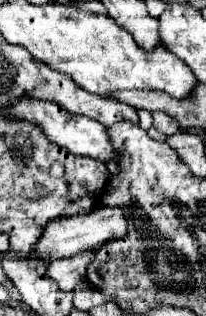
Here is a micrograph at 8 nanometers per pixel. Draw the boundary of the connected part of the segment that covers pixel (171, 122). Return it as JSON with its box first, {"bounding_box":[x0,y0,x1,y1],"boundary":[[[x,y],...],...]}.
{"bounding_box":[152,112,180,136],"boundary":[[[154,112],[152,116],[154,116],[154,128],[160,130],[160,132],[164,132],[166,136],[172,136],[172,134],[176,134],[180,130],[178,122],[172,116],[168,116],[164,112]]]}

